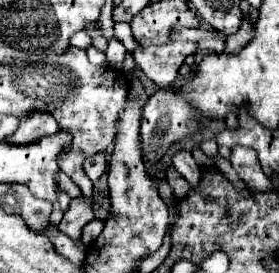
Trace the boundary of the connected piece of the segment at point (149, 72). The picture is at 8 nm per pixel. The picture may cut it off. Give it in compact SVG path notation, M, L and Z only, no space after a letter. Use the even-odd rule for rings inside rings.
M171 41L161 47L137 47L133 51L139 69L159 87L173 87L179 77L179 67L187 55L197 51L195 43Z

